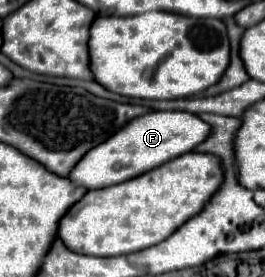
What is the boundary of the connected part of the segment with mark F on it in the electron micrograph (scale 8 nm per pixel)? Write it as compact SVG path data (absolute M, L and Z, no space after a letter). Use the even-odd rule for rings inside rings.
M185 111L145 113L129 121L129 125L125 125L125 129L119 129L113 137L109 137L109 141L103 141L101 145L97 145L97 149L85 153L85 157L81 157L81 161L69 173L69 179L85 189L101 189L123 183L163 165L173 157L193 151L193 147L205 139L205 133L209 133L209 125L205 125L197 115Z

